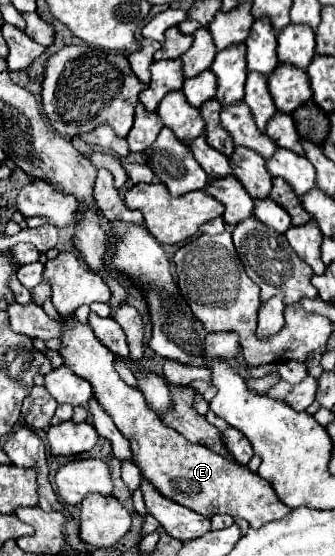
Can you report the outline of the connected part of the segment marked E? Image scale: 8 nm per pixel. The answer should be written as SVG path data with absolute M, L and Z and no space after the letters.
M74 314L66 316L60 320L60 324L64 326L62 328L62 334L60 334L60 356L64 358L64 366L68 366L76 376L84 378L86 382L90 382L92 386L92 394L94 398L98 400L98 404L104 408L104 412L108 412L112 416L112 422L116 424L116 428L130 440L132 444L132 454L134 454L134 464L140 468L142 476L148 478L158 492L162 492L166 498L210 518L214 516L216 512L220 514L230 514L230 516L238 516L238 518L244 518L250 522L250 528L260 528L264 526L266 522L272 522L272 520L280 520L284 516L288 516L292 512L292 508L288 508L286 504L282 504L274 492L274 488L270 486L270 482L266 482L264 478L260 478L258 474L250 472L246 466L230 460L230 458L224 458L212 450L208 450L206 446L200 446L200 444L192 444L188 442L182 434L178 434L176 430L168 428L160 416L156 412L152 412L142 396L142 392L138 388L132 388L128 386L120 376L118 372L114 370L114 354L98 342L96 334L92 332L90 324L80 324L76 322Z

